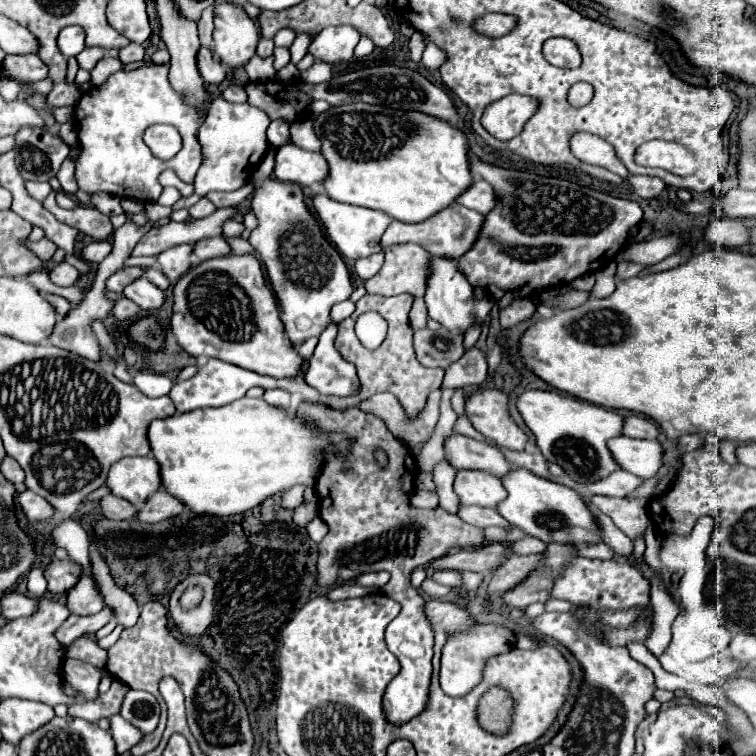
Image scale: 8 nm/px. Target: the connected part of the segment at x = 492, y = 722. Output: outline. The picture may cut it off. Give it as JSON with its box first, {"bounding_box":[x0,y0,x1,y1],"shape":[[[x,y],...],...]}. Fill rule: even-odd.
{"bounding_box":[478,688,514,736],"shape":[[[490,688],[478,702],[480,726],[495,735],[504,736],[512,723],[514,698],[504,688]]]}

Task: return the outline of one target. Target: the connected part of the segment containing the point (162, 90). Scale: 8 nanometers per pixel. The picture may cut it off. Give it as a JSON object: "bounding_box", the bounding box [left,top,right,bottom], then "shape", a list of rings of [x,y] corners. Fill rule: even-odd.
{"bounding_box":[74,62,214,202],"shape":[[[146,62],[134,70],[114,72],[104,84],[84,92],[74,108],[82,148],[76,160],[76,182],[80,190],[88,194],[108,192],[142,202],[156,202],[162,194],[158,176],[164,170],[174,170],[184,182],[192,182],[202,164],[196,132],[204,124],[206,112],[214,100],[212,92],[206,94],[208,100],[202,106],[188,104],[182,92],[172,88],[168,80],[168,66],[154,62]],[[154,124],[170,124],[180,132],[184,146],[172,160],[162,162],[152,156],[148,146],[144,150],[144,132]]]}

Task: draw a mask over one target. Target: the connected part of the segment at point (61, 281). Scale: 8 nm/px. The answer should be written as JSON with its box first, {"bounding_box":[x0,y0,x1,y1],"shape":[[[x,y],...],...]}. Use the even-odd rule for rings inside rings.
{"bounding_box":[50,262,78,286],"shape":[[[62,262],[62,264],[56,264],[50,272],[50,280],[56,284],[56,286],[72,286],[78,278],[78,270],[74,266],[70,266],[68,262]]]}

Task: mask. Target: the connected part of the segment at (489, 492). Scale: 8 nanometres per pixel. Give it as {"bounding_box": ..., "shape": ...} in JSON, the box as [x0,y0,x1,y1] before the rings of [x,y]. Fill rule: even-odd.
{"bounding_box":[454,470,506,508],"shape":[[[458,470],[454,480],[454,492],[462,504],[480,504],[494,508],[506,498],[506,490],[498,476],[490,476],[484,470]]]}

